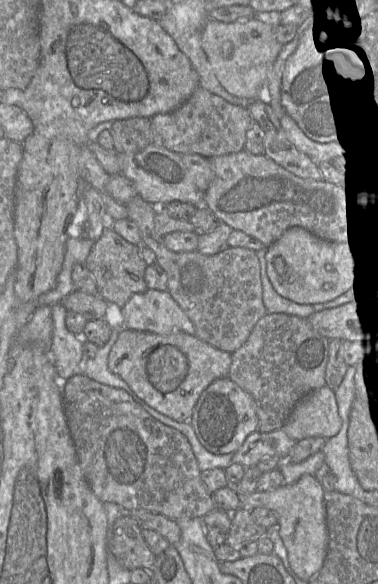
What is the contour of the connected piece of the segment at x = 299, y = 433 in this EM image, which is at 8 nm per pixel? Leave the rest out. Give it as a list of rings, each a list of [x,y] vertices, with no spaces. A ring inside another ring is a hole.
[[[325,385],[294,406],[282,429],[298,442],[310,437],[329,439],[339,432],[341,426],[335,390]]]

